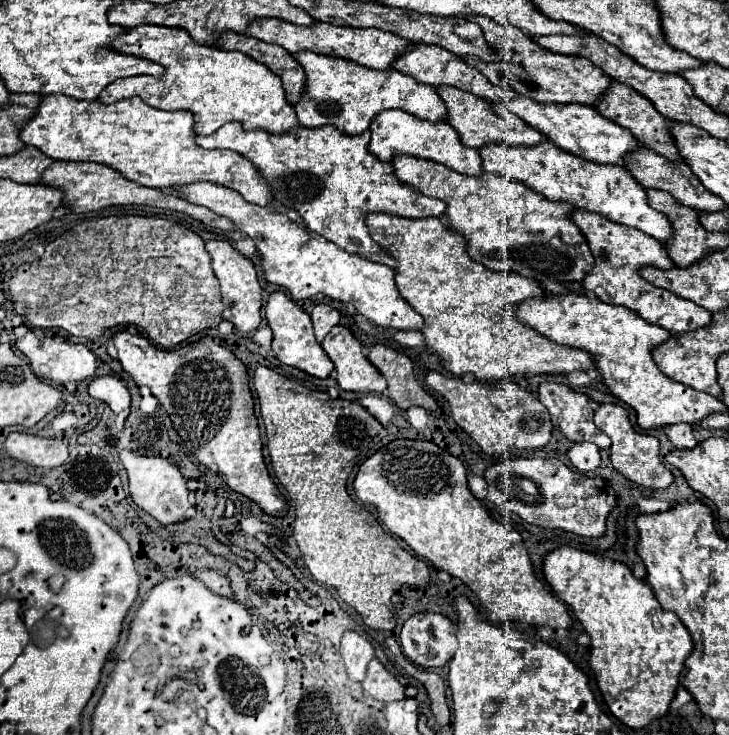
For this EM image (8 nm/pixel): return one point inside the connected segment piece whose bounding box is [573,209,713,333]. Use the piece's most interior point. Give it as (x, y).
(620, 252)

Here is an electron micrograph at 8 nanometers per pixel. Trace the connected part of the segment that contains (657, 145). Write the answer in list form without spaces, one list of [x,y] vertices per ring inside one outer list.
[[[613,81],[613,87],[609,87],[609,91],[605,91],[603,101],[599,101],[595,109],[597,109],[601,115],[605,115],[607,119],[615,121],[617,125],[629,129],[629,131],[639,139],[639,143],[641,143],[643,147],[649,147],[649,149],[657,151],[659,155],[663,155],[663,157],[667,157],[667,159],[671,159],[671,161],[683,161],[683,157],[679,155],[679,147],[677,147],[675,139],[673,139],[673,133],[671,133],[671,127],[673,127],[677,121],[671,121],[671,119],[663,117],[663,115],[653,107],[653,103],[651,103],[647,97],[639,95],[635,89],[631,89],[631,87],[623,85],[623,83]]]

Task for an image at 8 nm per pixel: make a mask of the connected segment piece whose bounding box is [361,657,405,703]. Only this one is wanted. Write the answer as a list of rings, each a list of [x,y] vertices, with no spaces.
[[[371,659],[367,667],[367,675],[361,681],[363,689],[377,701],[401,701],[405,699],[405,687],[379,663],[379,659]]]

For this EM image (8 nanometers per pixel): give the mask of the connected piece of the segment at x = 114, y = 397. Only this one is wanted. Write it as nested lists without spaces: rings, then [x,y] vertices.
[[[113,375],[95,377],[89,383],[89,395],[93,399],[107,403],[113,409],[113,413],[121,413],[123,409],[129,409],[129,405],[131,405],[131,395],[129,395],[127,387]]]

